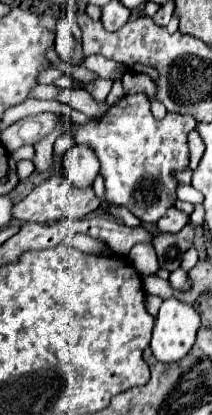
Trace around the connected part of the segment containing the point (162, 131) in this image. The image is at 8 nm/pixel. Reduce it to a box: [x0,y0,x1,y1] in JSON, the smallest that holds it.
[70,93,196,223]

